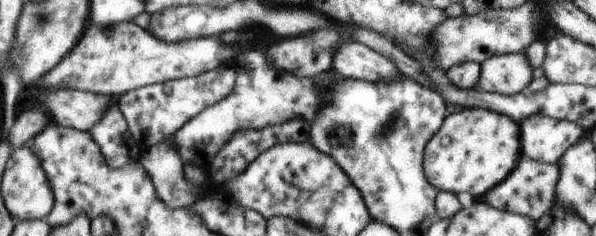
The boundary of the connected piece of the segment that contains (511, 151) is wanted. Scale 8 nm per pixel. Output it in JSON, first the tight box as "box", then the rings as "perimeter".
{"box":[423,108,522,199],"perimeter":[[[482,108],[447,113],[423,153],[426,179],[440,192],[458,195],[466,191],[475,199],[481,199],[495,185],[502,183],[517,166],[522,155],[519,126],[507,115]]]}

